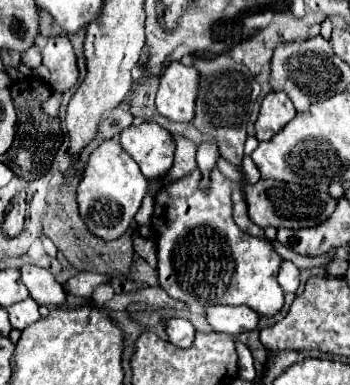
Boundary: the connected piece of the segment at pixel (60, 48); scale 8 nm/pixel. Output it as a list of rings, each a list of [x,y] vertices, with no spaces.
[[[54,36],[42,50],[42,64],[50,70],[50,86],[56,92],[72,88],[78,80],[76,54],[66,36]]]

